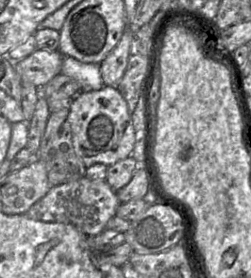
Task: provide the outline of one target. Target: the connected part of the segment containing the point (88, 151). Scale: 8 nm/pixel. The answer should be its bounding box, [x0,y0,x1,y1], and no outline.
[69,86,136,168]

